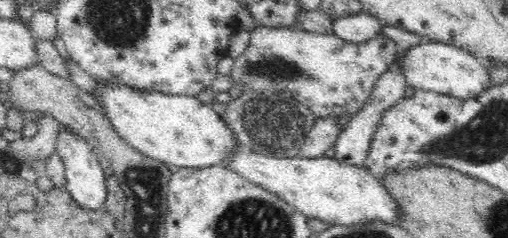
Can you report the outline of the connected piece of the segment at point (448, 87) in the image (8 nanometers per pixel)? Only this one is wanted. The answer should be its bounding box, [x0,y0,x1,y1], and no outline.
[398,42,490,98]

